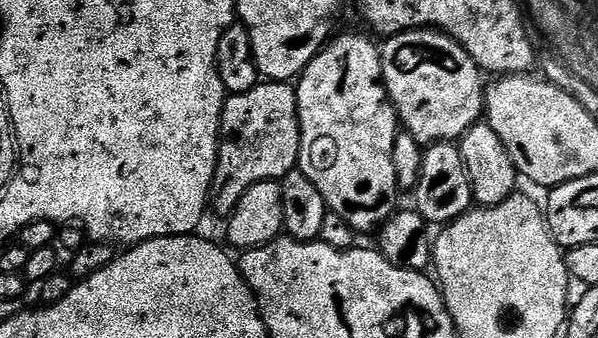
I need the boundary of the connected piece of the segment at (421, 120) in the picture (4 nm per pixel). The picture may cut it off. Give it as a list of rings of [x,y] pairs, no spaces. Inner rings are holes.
[[[408,29],[405,33],[388,38],[384,44],[380,46],[380,51],[381,78],[385,81],[385,91],[397,111],[397,120],[404,132],[411,134],[420,146],[456,142],[472,125],[482,120],[486,90],[486,86],[481,85],[483,70],[452,37],[438,33],[436,29]]]

